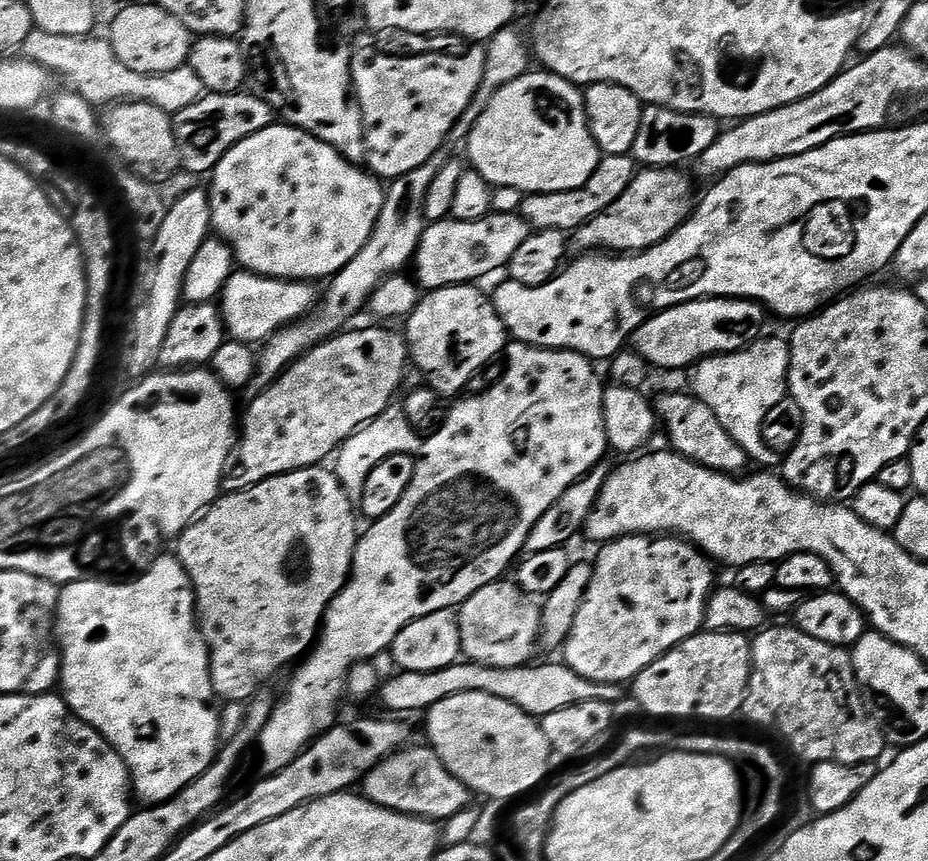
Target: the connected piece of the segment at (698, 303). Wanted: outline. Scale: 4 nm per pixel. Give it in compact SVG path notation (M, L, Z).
M705 298L691 300L664 312L649 315L645 324L632 333L631 347L653 369L691 369L711 356L724 356L728 352L741 352L765 335L764 323L770 319L763 304L755 300L731 298Z

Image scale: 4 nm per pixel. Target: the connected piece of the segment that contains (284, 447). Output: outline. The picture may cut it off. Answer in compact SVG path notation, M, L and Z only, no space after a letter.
M380 326L384 328L360 328L357 332L352 332L353 330L345 330L335 336L330 340L324 341L324 343L319 344L317 348L312 348L309 350L305 356L301 356L299 360L295 360L289 368L269 388L264 389L259 396L255 397L251 401L252 405L248 408L248 413L243 413L242 416L242 431L238 436L238 456L240 452L240 468L233 467L231 469L230 475L227 477L226 484L229 489L239 490L241 488L253 488L258 482L263 480L269 480L275 476L281 476L287 472L293 472L299 468L310 468L319 465L324 462L324 459L331 457L333 453L340 448L341 444L348 440L351 436L355 435L360 428L364 425L370 423L372 420L378 418L383 411L391 408L394 404L396 392L401 391L401 384L405 372L408 371L410 367L410 357L408 355L408 342L403 335L400 336L396 332L391 332L391 327Z

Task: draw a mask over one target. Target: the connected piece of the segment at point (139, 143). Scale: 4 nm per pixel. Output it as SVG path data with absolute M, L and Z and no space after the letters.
M121 102L113 104L102 116L102 136L108 139L108 144L125 160L127 167L135 176L141 176L146 182L157 186L164 186L167 180L172 180L176 172L181 171L180 155L178 154L178 142L174 138L174 126L172 116L166 110L154 106L150 102Z

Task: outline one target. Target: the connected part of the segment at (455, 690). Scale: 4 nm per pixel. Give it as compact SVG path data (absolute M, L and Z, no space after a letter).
M457 662L433 672L397 671L395 675L389 680L387 677L381 683L378 693L378 700L381 700L392 711L389 712L392 714L404 714L400 712L424 714L429 708L442 702L442 698L450 698L454 694L481 692L482 694L494 694L494 698L502 698L518 706L518 710L522 710L527 716L543 718L546 714L566 710L566 706L578 706L578 702L606 702L616 706L619 705L618 702L625 692L625 689L618 684L594 682L582 678L582 674L578 674L569 664L563 662L557 662L557 664L536 662L523 664L517 668Z

